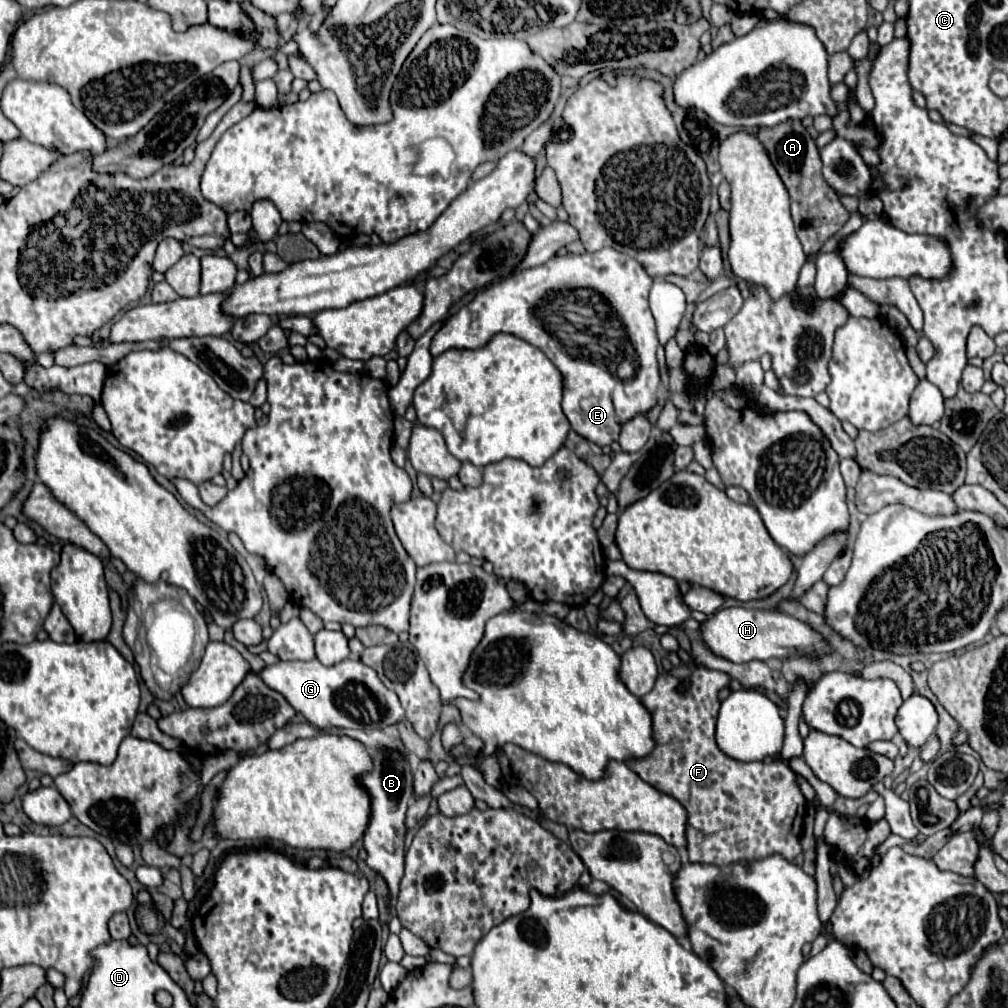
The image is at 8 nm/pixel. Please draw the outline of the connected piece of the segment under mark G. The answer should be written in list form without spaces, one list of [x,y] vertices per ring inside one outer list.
[[[344,659],[332,667],[312,661],[280,661],[258,673],[264,683],[286,697],[286,701],[320,729],[388,729],[404,719],[398,695],[388,689],[374,669],[360,659]]]

